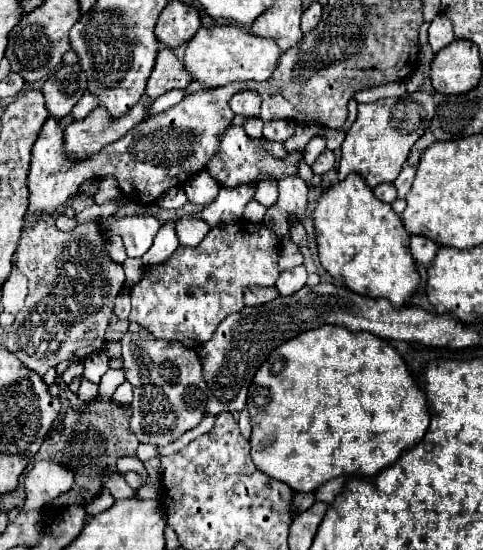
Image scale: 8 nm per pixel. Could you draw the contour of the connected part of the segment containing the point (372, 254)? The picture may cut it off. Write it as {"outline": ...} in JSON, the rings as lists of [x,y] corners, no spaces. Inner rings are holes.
{"outline":[[[348,174],[346,180],[338,182],[330,190],[326,190],[320,196],[318,206],[312,212],[312,218],[314,218],[314,226],[316,226],[320,264],[328,270],[330,276],[340,278],[352,292],[358,292],[358,294],[370,296],[370,298],[384,298],[394,308],[402,308],[410,302],[410,298],[414,296],[414,292],[420,286],[420,274],[418,274],[416,262],[410,254],[410,234],[404,230],[404,224],[398,218],[398,214],[392,210],[392,206],[378,200],[362,176]]]}

